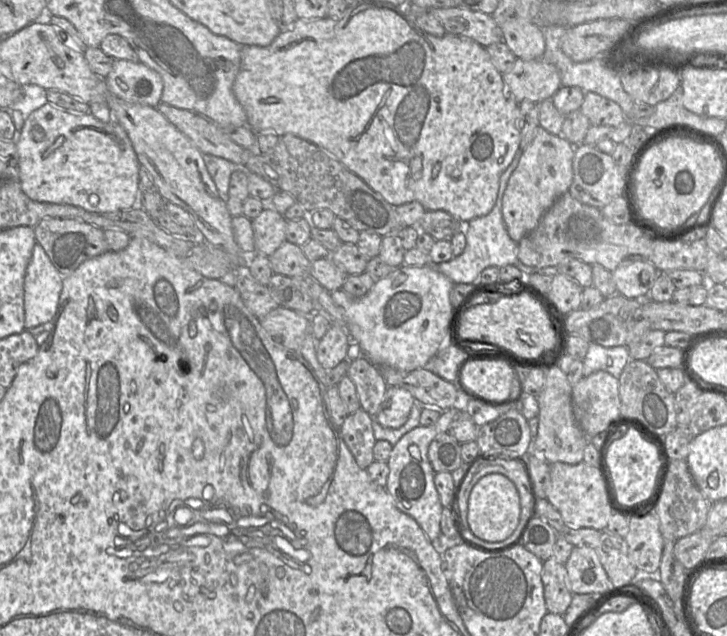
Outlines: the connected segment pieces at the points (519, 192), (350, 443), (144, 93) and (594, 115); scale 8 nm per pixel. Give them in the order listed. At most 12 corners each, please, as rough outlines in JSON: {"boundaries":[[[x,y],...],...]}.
{"boundaries":[[[538,126],[502,198],[518,243],[573,181],[574,144]],[[347,416],[340,435],[360,468],[374,461],[370,416]],[[114,60],[105,82],[126,102],[161,103],[163,80],[141,62]],[[585,92],[579,110],[591,125],[626,121],[619,104]]]}

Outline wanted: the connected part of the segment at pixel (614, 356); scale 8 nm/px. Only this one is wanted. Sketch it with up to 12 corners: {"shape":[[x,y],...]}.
{"shape":[[589,343],[583,376],[602,370],[618,379],[629,360],[627,346]]}

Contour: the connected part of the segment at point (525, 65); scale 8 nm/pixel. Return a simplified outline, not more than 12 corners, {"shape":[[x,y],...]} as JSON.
{"shape":[[517,58],[502,74],[518,103],[551,99],[559,70],[543,58]]}

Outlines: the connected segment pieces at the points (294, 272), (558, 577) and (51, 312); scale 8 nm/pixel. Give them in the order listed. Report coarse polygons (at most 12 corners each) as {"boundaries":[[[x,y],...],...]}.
{"boundaries":[[[288,241],[269,256],[273,274],[309,275],[302,247]],[[544,561],[548,612],[563,616],[573,597],[565,565]],[[36,242],[24,278],[24,327],[54,319],[63,277]]]}

